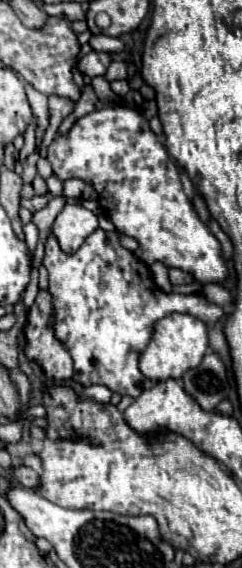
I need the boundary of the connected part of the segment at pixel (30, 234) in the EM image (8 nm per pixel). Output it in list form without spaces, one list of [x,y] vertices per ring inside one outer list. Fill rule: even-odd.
[[[33,221],[25,223],[23,225],[23,233],[25,233],[25,243],[27,243],[29,251],[35,251],[35,245],[39,241],[39,229],[37,229],[37,225]]]

